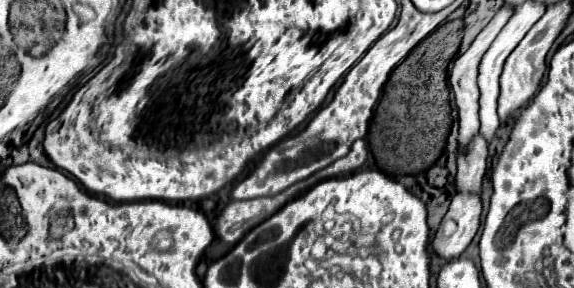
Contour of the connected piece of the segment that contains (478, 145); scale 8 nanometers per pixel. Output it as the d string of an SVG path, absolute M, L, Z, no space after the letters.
M475 134L473 140L467 144L467 150L459 154L455 178L457 190L481 190L481 180L487 170L487 146L489 142L481 134Z

